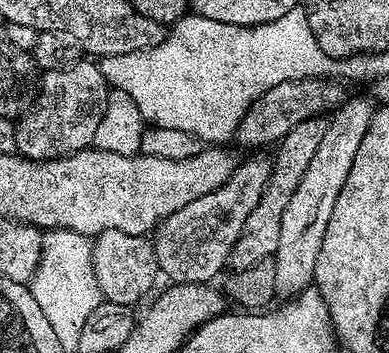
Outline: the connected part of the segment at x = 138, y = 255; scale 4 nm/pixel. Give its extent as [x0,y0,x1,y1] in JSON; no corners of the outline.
[92,229,160,307]

